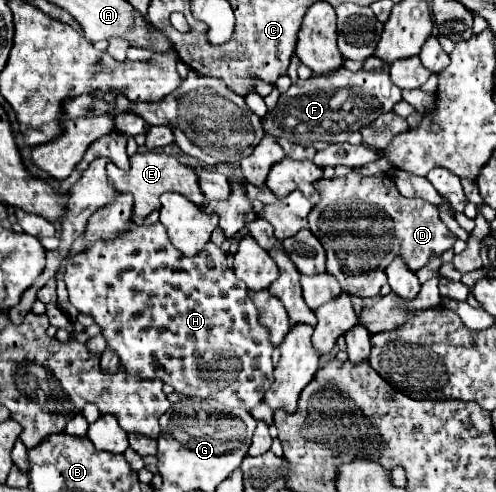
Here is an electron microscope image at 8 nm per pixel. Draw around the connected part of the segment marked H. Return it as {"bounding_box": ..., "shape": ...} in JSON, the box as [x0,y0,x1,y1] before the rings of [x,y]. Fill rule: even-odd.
{"bounding_box":[65,223,273,411],"shape":[[[131,223],[131,231],[123,233],[115,241],[97,241],[89,251],[71,255],[65,263],[65,283],[67,283],[67,291],[69,291],[69,301],[79,309],[79,313],[87,313],[87,315],[95,317],[97,325],[103,327],[103,337],[117,351],[121,363],[125,365],[127,373],[131,373],[131,375],[137,375],[141,379],[159,377],[163,383],[169,383],[175,389],[175,393],[179,393],[179,395],[201,397],[201,399],[211,397],[211,399],[223,403],[225,407],[233,407],[233,409],[243,407],[247,411],[255,409],[263,401],[263,395],[267,393],[267,389],[273,383],[273,365],[271,365],[273,345],[269,343],[269,333],[257,321],[257,311],[255,311],[253,301],[249,299],[247,287],[243,287],[243,283],[239,283],[235,273],[229,269],[227,255],[215,243],[207,243],[207,247],[201,253],[197,253],[195,257],[185,257],[185,255],[179,255],[179,251],[175,251],[175,247],[171,245],[167,231],[161,223],[155,223],[151,227]]]}

